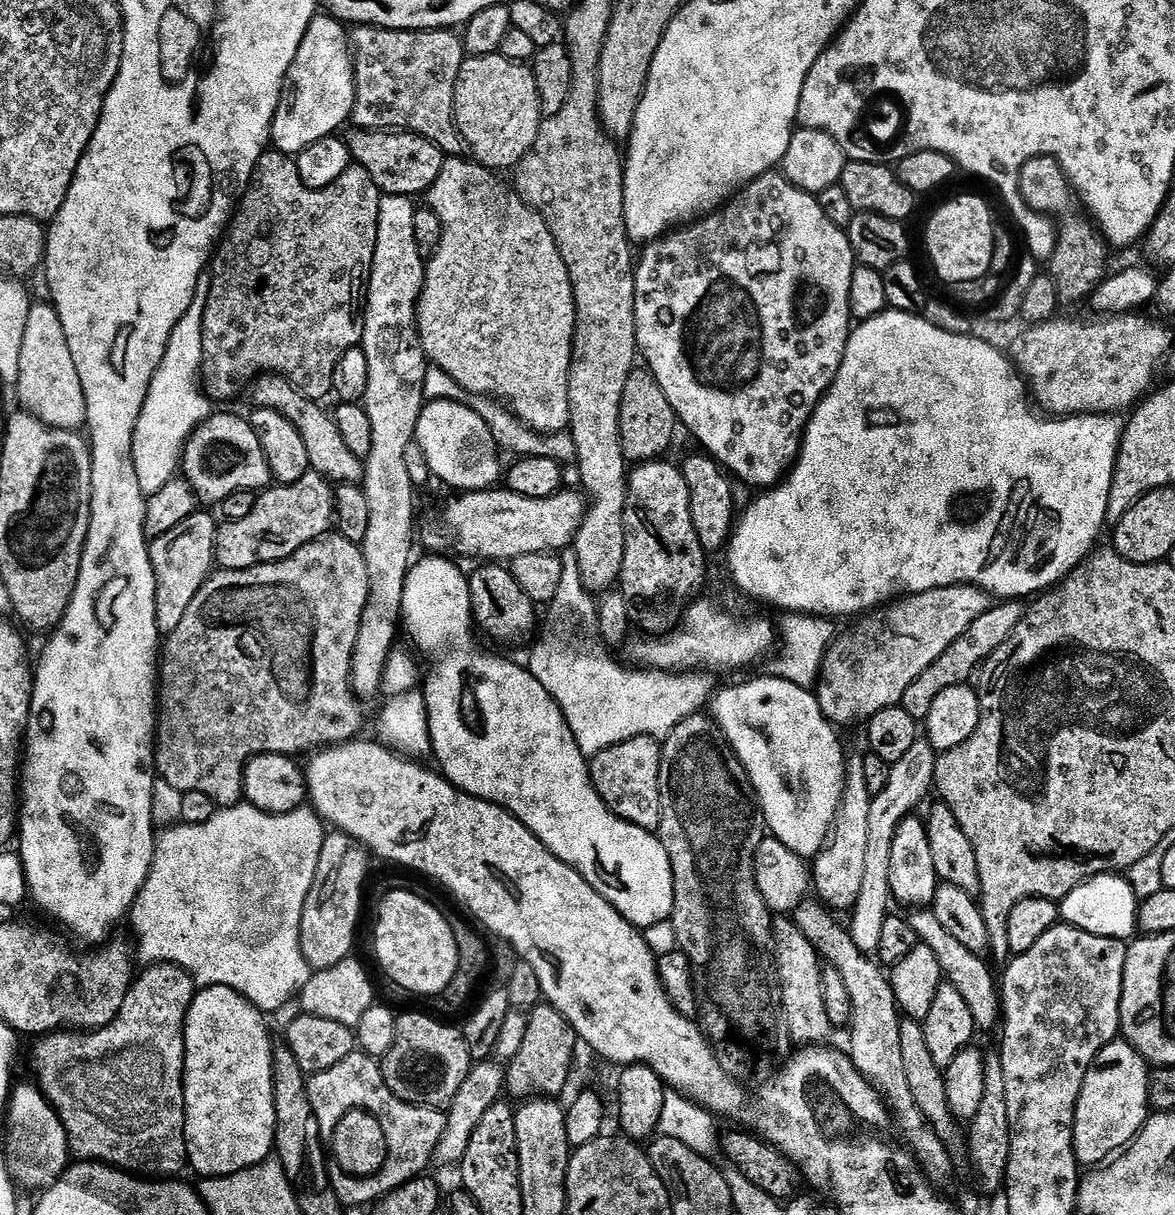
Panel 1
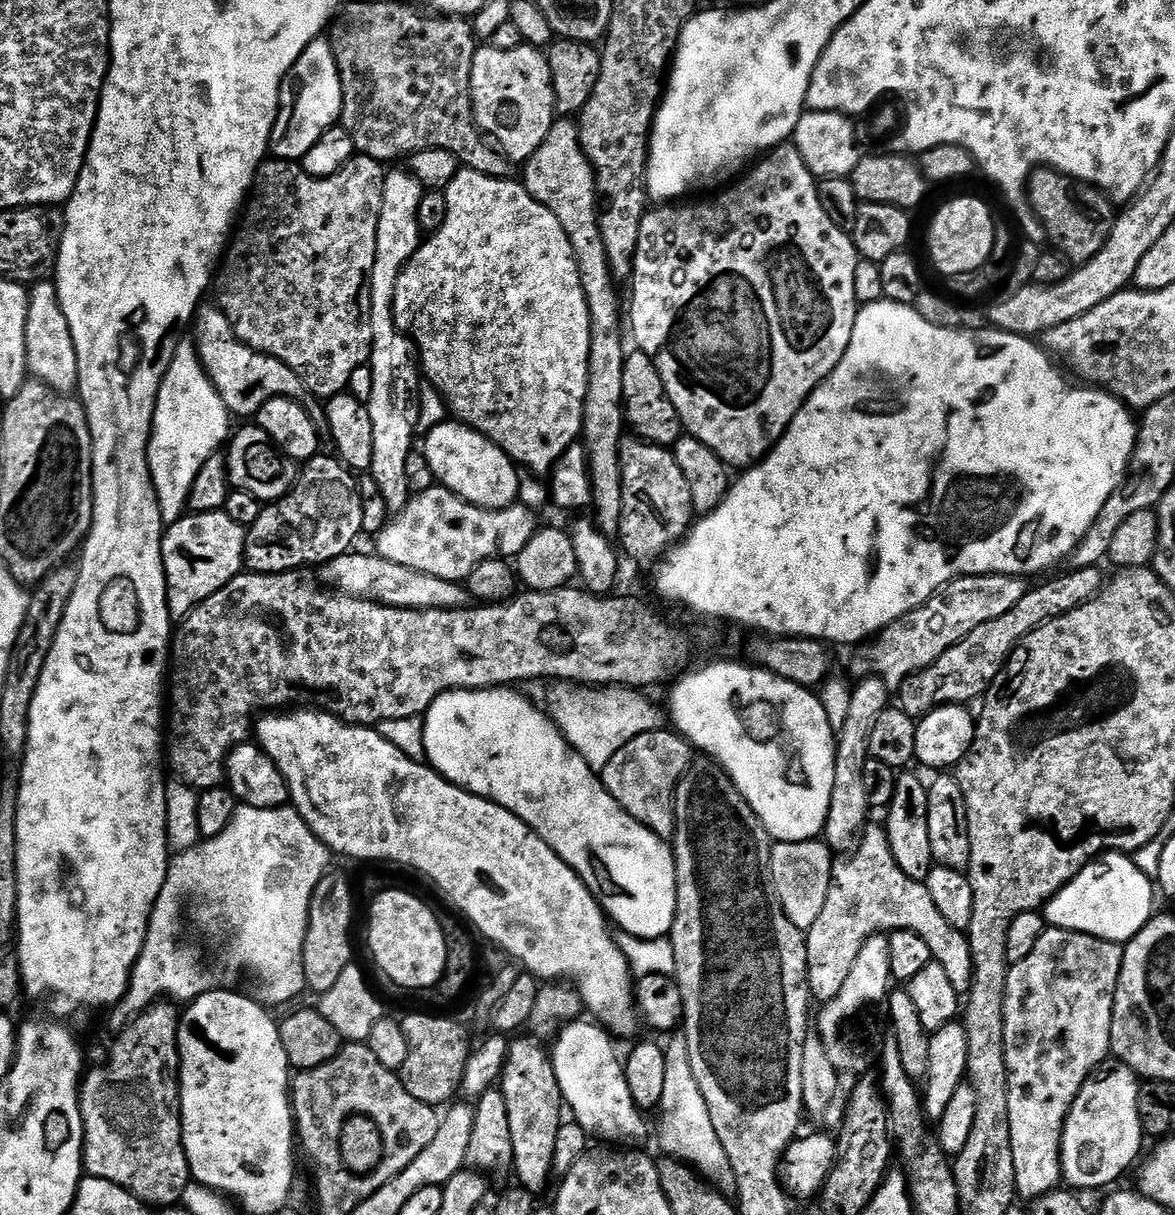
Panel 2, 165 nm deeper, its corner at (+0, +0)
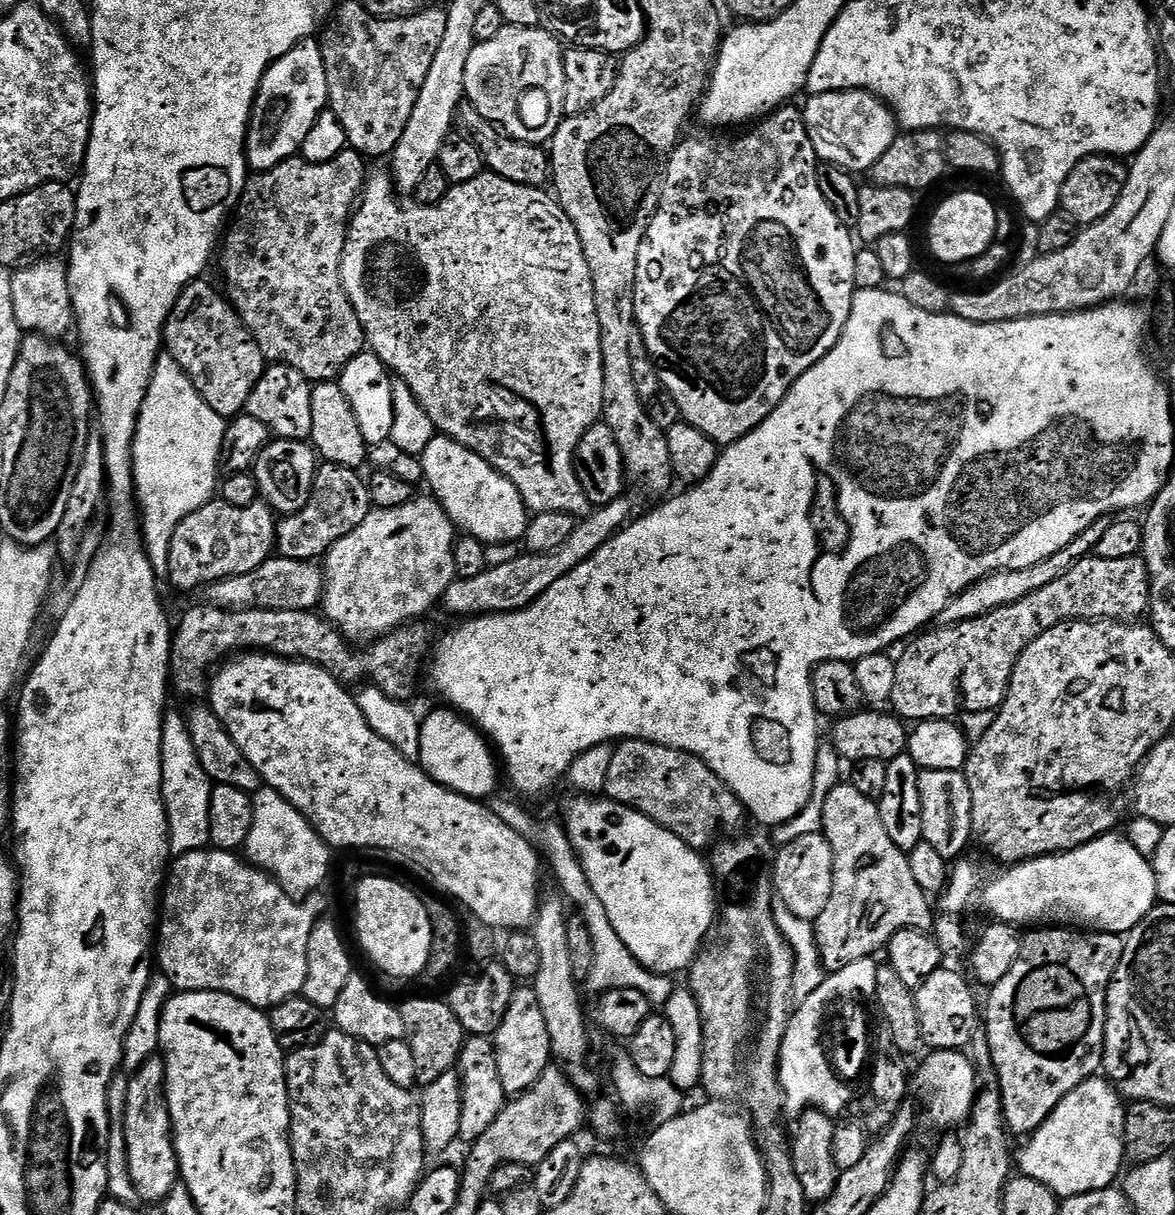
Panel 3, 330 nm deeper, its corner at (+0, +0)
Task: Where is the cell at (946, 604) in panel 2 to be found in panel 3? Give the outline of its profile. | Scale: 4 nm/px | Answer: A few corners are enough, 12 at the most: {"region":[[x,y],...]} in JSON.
{"region":[[1109,521],[1034,566],[983,576],[952,598],[944,626],[982,618],[1093,555]]}

